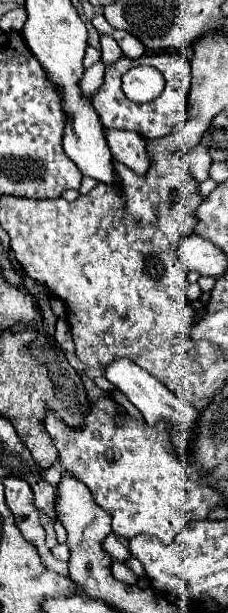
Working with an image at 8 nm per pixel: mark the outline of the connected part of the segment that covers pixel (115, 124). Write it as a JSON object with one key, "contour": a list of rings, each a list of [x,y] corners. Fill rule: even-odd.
{"contour":[[[157,53],[157,55],[143,55],[139,59],[129,59],[123,55],[115,63],[105,65],[103,85],[101,85],[99,93],[95,93],[93,96],[92,102],[103,125],[111,125],[113,129],[135,131],[145,139],[159,139],[163,135],[171,135],[175,125],[179,125],[187,119],[189,89],[191,89],[191,61],[185,55],[181,55],[181,53]],[[137,65],[153,65],[165,77],[163,93],[149,103],[138,104],[129,101],[121,89],[123,73],[127,73],[131,67],[137,67]]]}

